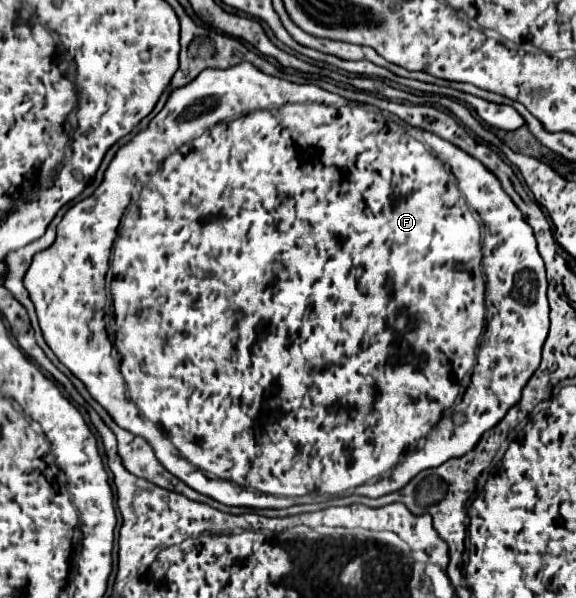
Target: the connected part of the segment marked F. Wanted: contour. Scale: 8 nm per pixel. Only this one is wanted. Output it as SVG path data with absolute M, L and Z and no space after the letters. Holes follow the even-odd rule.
M243 62L243 64L239 64L235 68L227 68L227 70L219 70L219 68L215 70L213 68L213 70L201 72L191 84L185 84L183 88L177 88L171 92L165 108L149 122L149 126L145 130L141 130L131 142L127 142L125 146L119 148L119 152L111 160L109 168L105 170L105 178L103 178L101 186L93 192L93 196L89 196L89 198L85 198L85 200L81 200L69 208L69 212L63 216L63 220L56 228L55 242L47 250L37 252L33 256L33 262L23 276L23 284L31 296L31 302L35 304L39 326L43 330L43 338L49 344L49 348L55 352L55 356L85 384L89 394L109 412L109 416L123 430L139 434L151 444L151 448L155 450L155 456L171 474L175 474L179 480L183 480L193 490L197 490L205 496L211 496L213 500L227 504L227 506L282 509L293 506L293 504L325 502L329 498L343 496L343 494L350 492L359 496L377 498L377 496L383 496L383 494L389 494L389 492L403 488L403 484L407 484L423 468L439 466L445 460L463 456L465 452L475 448L475 444L479 442L483 432L491 430L507 414L507 410L519 402L523 386L533 376L533 372L539 368L541 348L543 348L543 342L545 342L547 332L549 332L549 304L547 304L545 292L543 292L543 296L539 296L539 268L545 270L543 260L537 252L537 242L535 242L531 226L523 220L523 214L513 204L513 200L507 196L507 192L503 190L497 176L491 170L487 170L477 158L473 158L465 150L457 148L455 144L451 144L451 142L447 142L447 140L443 140L443 138L439 138L427 130L409 126L405 122L401 122L401 124L395 122L389 112L385 112L377 106L351 102L351 100L341 98L337 94L331 94L331 92L327 92L319 86L313 86L313 84L293 84L289 80L263 74L253 64ZM131 196L139 196L137 204L125 212L127 204L131 202ZM473 210L479 212L481 222L475 220ZM483 254L485 254L485 266L481 264ZM109 260L111 260L113 278L109 284L111 302L107 308L105 306L107 304L107 280L105 280L105 276L107 276ZM455 412L465 414L465 424L453 422Z

